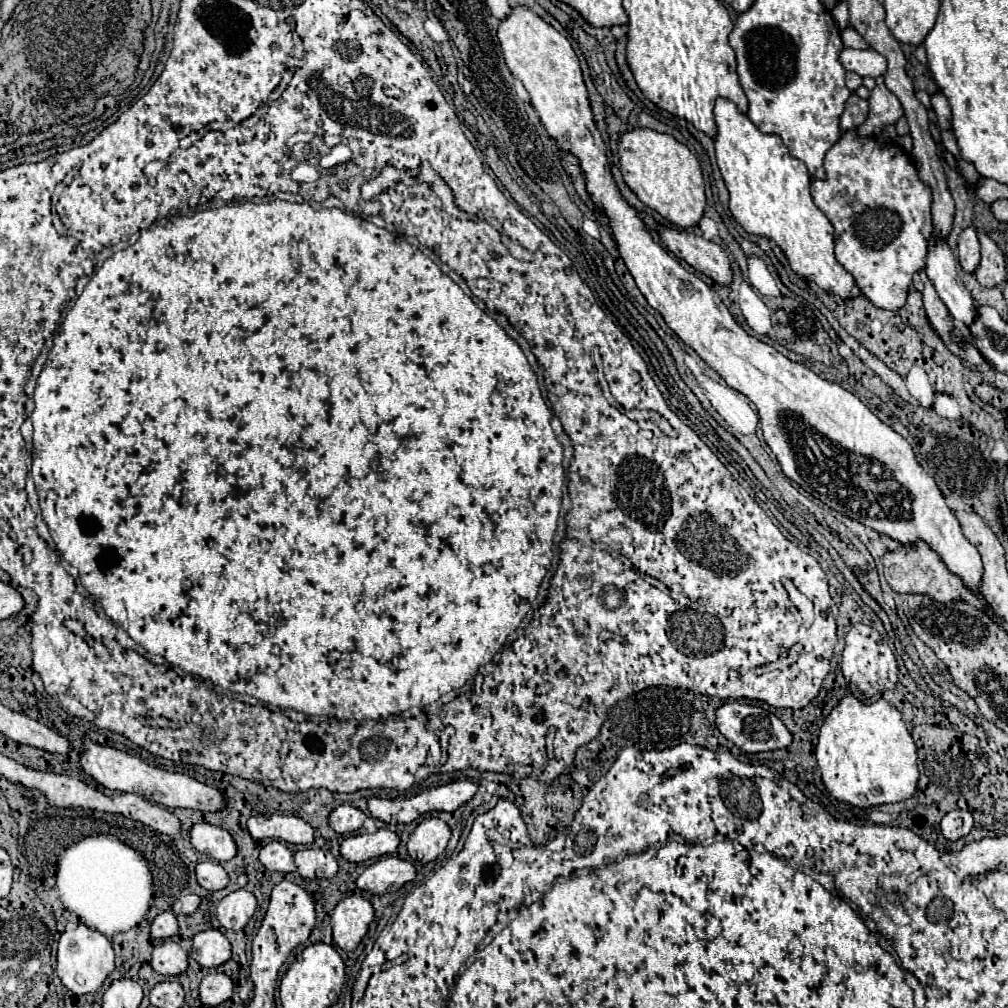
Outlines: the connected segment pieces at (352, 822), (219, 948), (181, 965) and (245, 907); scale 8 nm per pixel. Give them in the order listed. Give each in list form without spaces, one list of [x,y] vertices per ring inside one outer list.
[[[342,804],[336,810],[332,810],[332,814],[330,814],[332,830],[336,834],[342,834],[342,836],[358,832],[362,828],[364,820],[366,820],[366,814],[350,804]]]
[[[202,930],[192,938],[192,958],[206,968],[218,968],[230,958],[230,942],[220,930]]]
[[[164,942],[152,952],[152,968],[164,976],[176,976],[186,972],[188,954],[176,942]]]
[[[234,890],[216,906],[216,918],[226,930],[242,930],[256,910],[256,898],[248,890]]]

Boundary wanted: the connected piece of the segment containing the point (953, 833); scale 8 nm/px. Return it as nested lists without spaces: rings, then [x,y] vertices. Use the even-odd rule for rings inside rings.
[[[952,810],[948,812],[942,822],[940,822],[940,832],[946,840],[958,840],[962,836],[966,836],[974,826],[974,820],[972,820],[972,814],[970,812],[964,812],[964,810]]]

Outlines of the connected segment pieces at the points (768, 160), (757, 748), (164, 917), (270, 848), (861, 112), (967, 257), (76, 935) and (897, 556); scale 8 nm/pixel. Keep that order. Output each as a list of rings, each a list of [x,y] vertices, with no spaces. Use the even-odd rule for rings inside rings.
[[[718,98],[716,116],[716,160],[730,192],[728,208],[748,234],[774,240],[786,254],[790,268],[838,298],[850,298],[854,278],[834,258],[834,228],[816,208],[810,196],[810,174],[802,160],[790,156],[782,138],[760,132],[734,102]]]
[[[726,702],[716,710],[716,728],[734,742],[742,752],[768,752],[768,750],[780,750],[788,748],[792,742],[790,730],[776,718],[776,714],[752,706],[748,702]]]
[[[162,912],[154,918],[152,922],[152,938],[170,938],[178,932],[178,922],[176,922],[176,916],[174,912]]]
[[[272,840],[272,842],[268,842],[264,848],[260,848],[258,860],[260,860],[260,864],[262,864],[266,870],[272,870],[272,872],[292,874],[292,872],[296,870],[292,852],[290,852],[282,842],[278,842],[278,840]]]
[[[852,94],[846,102],[846,110],[842,114],[842,120],[840,120],[840,128],[842,130],[850,130],[850,128],[858,128],[860,124],[864,124],[868,116],[868,102],[858,98],[856,94]]]
[[[966,228],[958,236],[958,260],[962,270],[974,272],[980,264],[980,242],[974,228]]]
[[[78,924],[74,930],[62,932],[56,952],[56,974],[70,992],[74,994],[96,992],[112,970],[114,970],[114,950],[106,936],[84,924]]]
[[[916,540],[914,544],[900,544],[898,552],[886,552],[882,556],[884,562],[884,576],[886,582],[890,584],[890,588],[894,592],[900,594],[922,594],[928,596],[932,600],[938,602],[962,602],[960,592],[966,590],[966,584],[962,582],[960,576],[952,574],[946,564],[942,562],[942,558],[924,542],[924,540]]]

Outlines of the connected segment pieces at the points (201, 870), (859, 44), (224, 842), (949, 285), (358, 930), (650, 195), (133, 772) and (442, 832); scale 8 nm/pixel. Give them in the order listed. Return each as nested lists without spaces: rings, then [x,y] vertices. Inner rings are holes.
[[[210,860],[198,862],[196,868],[194,868],[194,872],[196,872],[196,882],[198,882],[204,890],[208,890],[208,892],[226,888],[228,882],[230,882],[226,870],[224,870],[218,862],[210,862]]]
[[[847,27],[841,31],[841,38],[845,47],[851,47],[855,49],[868,49],[870,46],[866,44],[865,40],[858,34],[854,28]]]
[[[194,824],[190,828],[190,844],[194,846],[194,850],[198,850],[200,854],[224,862],[236,856],[236,844],[234,838],[218,826],[212,824]]]
[[[930,240],[930,252],[926,258],[926,274],[934,282],[938,296],[946,304],[952,318],[972,324],[978,318],[978,308],[966,286],[956,272],[956,260],[946,242]]]
[[[348,896],[336,904],[330,926],[334,944],[344,952],[356,950],[368,932],[368,924],[374,920],[374,908],[362,896]]]
[[[634,128],[618,140],[620,170],[628,188],[662,218],[678,228],[696,226],[706,208],[704,178],[696,156],[674,136],[650,128]]]
[[[84,740],[82,742],[82,752],[80,752],[80,766],[82,770],[92,776],[92,780],[98,786],[104,786],[108,790],[120,790],[120,792],[132,792],[138,796],[148,798],[150,802],[164,804],[168,808],[192,808],[200,812],[216,812],[224,808],[224,794],[212,786],[206,786],[186,774],[176,774],[176,772],[166,772],[162,768],[150,766],[122,750],[102,746],[98,742]]]
[[[440,818],[422,820],[408,840],[408,856],[422,864],[436,860],[450,840],[450,828]]]

